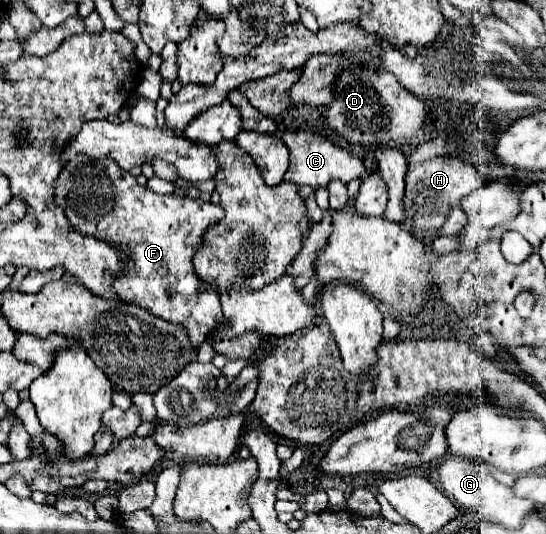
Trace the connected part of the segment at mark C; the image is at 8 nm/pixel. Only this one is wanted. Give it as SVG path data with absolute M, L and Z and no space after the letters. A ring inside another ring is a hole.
M283 132L283 142L289 148L289 170L285 174L287 182L295 182L295 184L307 184L313 188L319 186L327 186L331 180L341 180L343 184L347 184L349 180L361 178L365 172L365 166L359 158L351 156L345 148L331 144L325 136L315 134L315 132Z

